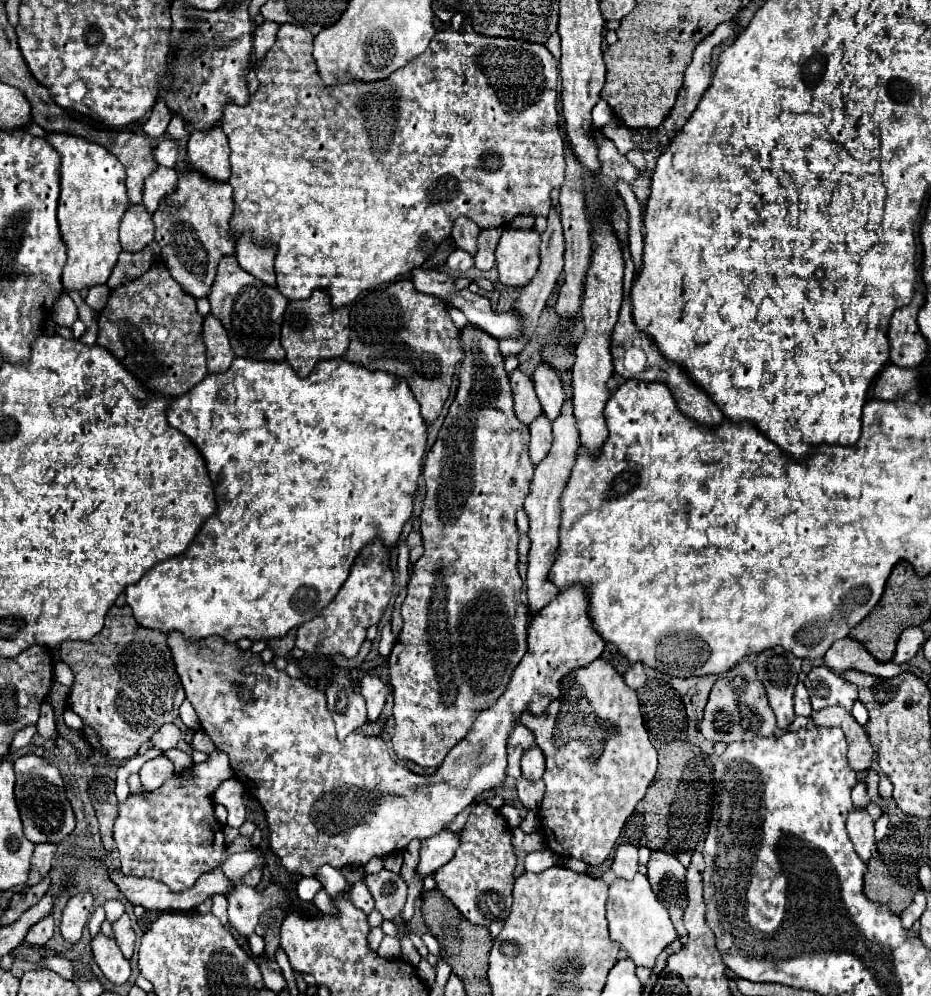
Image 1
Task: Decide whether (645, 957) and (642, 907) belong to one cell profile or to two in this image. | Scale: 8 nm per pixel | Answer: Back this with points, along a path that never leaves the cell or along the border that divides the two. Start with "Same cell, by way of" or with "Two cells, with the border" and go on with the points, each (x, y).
Same cell, by way of (638, 932)

